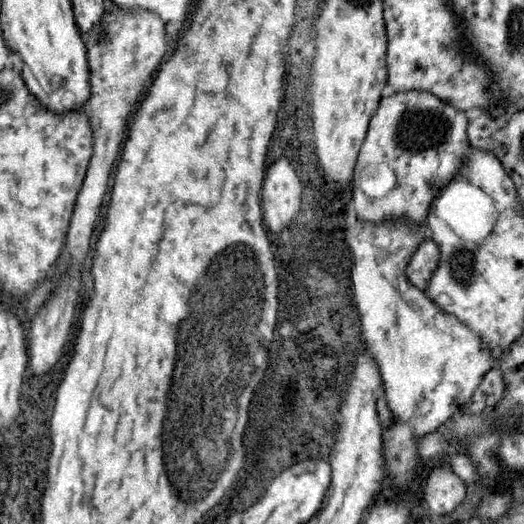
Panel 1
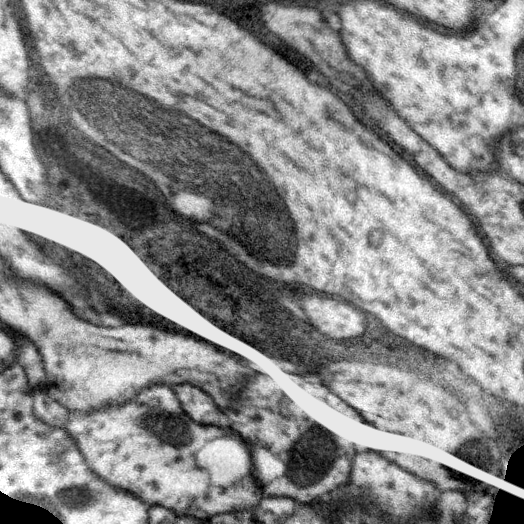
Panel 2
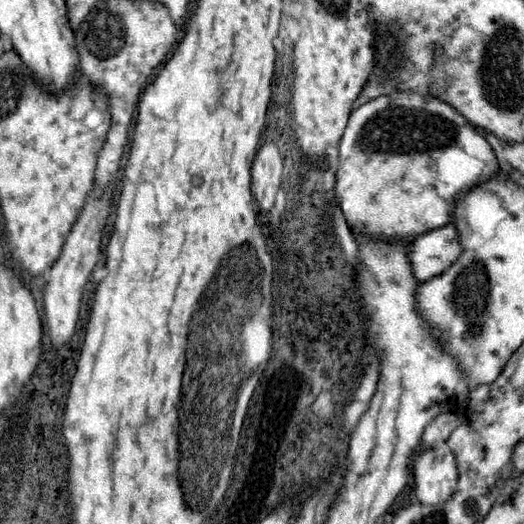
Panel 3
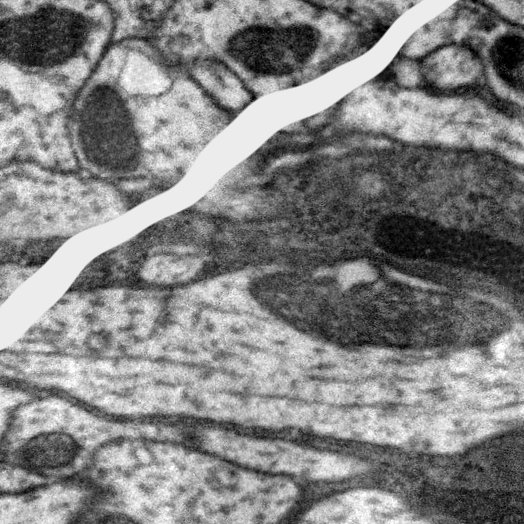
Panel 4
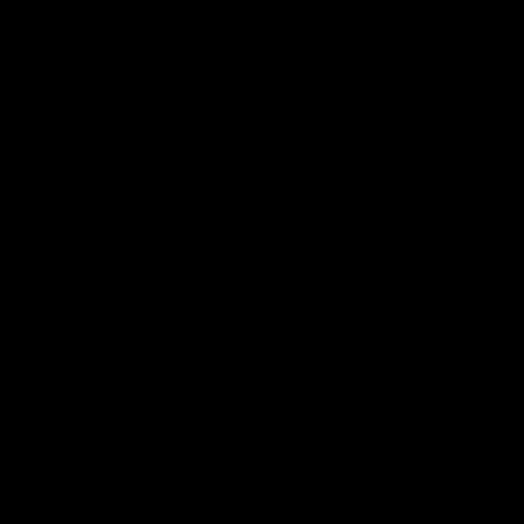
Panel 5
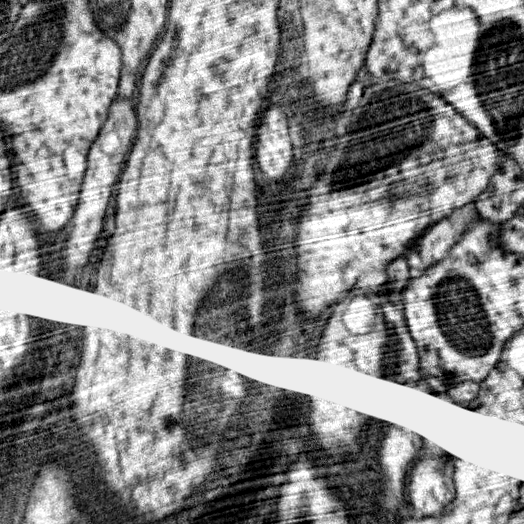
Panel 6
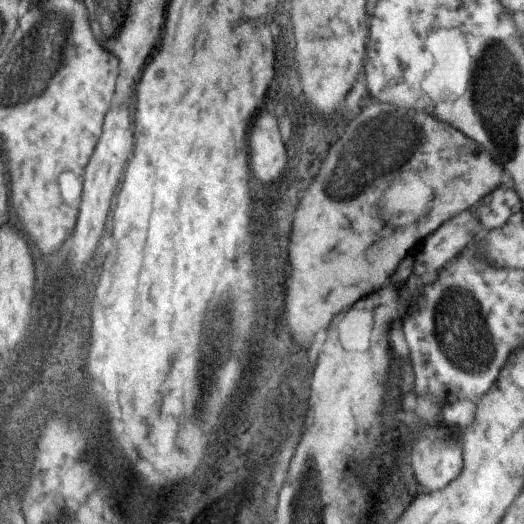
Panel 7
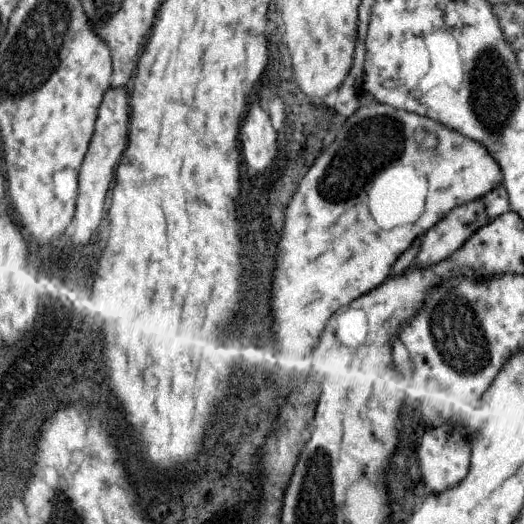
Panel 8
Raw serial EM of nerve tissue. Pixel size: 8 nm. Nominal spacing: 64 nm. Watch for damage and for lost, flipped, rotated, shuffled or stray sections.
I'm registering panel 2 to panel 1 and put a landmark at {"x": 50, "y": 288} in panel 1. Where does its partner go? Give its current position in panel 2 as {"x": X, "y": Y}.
{"x": 324, "y": 34}

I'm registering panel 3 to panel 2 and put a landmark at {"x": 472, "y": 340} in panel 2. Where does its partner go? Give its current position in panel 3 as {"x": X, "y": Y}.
{"x": 254, "y": 35}

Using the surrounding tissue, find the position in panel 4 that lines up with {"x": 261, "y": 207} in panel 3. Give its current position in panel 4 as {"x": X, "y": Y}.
{"x": 207, "y": 268}

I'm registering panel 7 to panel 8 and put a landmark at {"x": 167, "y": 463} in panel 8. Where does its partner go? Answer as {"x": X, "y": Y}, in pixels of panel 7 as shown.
{"x": 160, "y": 461}

